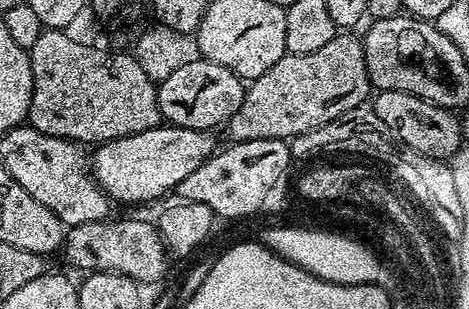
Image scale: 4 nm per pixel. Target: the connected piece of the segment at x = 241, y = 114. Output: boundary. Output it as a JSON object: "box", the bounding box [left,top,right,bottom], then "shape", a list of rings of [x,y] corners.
{"box":[226,33,370,142],"shape":[[[337,33],[330,44],[318,48],[318,52],[285,52],[274,68],[266,68],[262,76],[251,79],[238,112],[234,112],[232,119],[226,123],[229,139],[232,142],[267,138],[291,140],[338,116],[353,113],[357,109],[355,106],[370,91],[370,83],[363,41],[348,34],[351,33]]]}

